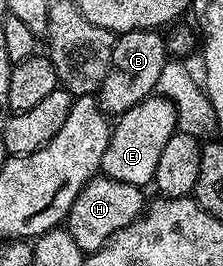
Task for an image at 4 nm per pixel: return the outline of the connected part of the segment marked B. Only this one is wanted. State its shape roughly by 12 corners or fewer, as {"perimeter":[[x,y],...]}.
{"perimeter":[[158,31],[125,32],[97,93],[108,114],[154,93],[169,60]]}

